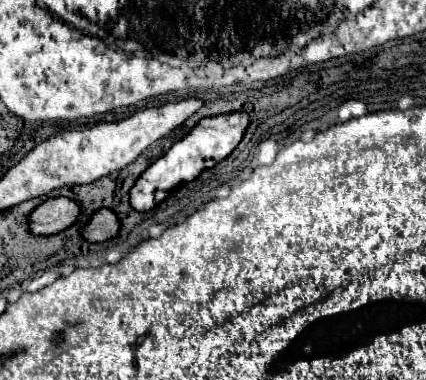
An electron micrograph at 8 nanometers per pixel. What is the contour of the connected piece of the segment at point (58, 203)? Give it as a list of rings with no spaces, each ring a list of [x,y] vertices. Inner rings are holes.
[[[50,198],[42,202],[32,214],[30,214],[30,232],[32,234],[58,234],[72,224],[76,224],[80,216],[80,204],[72,198]]]

